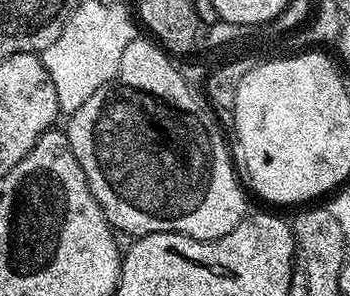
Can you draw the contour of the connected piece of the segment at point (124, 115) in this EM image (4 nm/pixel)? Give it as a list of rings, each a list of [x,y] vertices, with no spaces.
[[[137,38],[129,42],[129,46],[125,46],[125,54],[121,54],[121,66],[114,80],[101,86],[101,90],[97,90],[93,98],[77,106],[77,110],[66,117],[67,141],[73,150],[73,158],[77,158],[77,162],[81,162],[81,170],[85,170],[85,178],[89,182],[89,190],[93,190],[93,198],[97,198],[112,228],[129,230],[129,234],[133,234],[136,238],[147,236],[151,232],[176,232],[194,240],[216,240],[233,231],[249,212],[247,196],[239,185],[239,176],[235,173],[235,164],[231,161],[231,152],[227,149],[226,138],[223,137],[224,129],[216,120],[215,113],[205,107],[200,97],[200,101],[195,97],[195,92],[187,85],[186,78],[175,69],[175,64],[171,61],[174,59],[158,43],[147,40]]]

